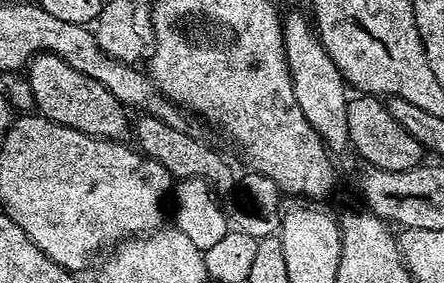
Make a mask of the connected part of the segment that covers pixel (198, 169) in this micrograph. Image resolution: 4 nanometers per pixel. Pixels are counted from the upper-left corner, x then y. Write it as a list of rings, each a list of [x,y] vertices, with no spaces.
[[[142,115],[139,118],[139,121],[135,120],[132,125],[132,137],[134,133],[135,139],[138,140],[136,142],[137,148],[147,157],[156,159],[160,163],[160,167],[168,170],[171,178],[195,177],[196,179],[204,179],[219,195],[235,192],[236,173],[234,177],[233,167],[212,146],[205,145],[198,135],[176,131],[176,127],[168,127],[168,123],[149,115]]]

